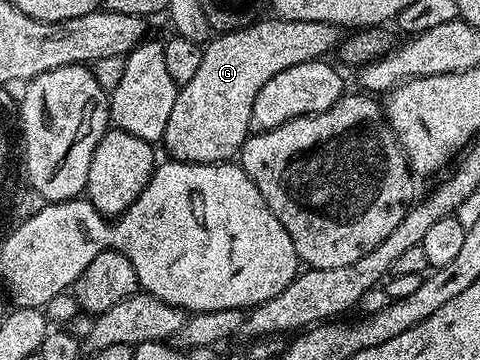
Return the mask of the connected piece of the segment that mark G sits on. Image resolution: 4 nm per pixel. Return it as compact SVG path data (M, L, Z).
M262 17L242 30L231 30L210 37L202 49L203 64L192 80L177 91L175 108L167 119L163 147L174 162L207 164L236 159L251 131L251 108L259 88L287 68L324 59L336 51L342 37L340 26L315 20L286 20Z

